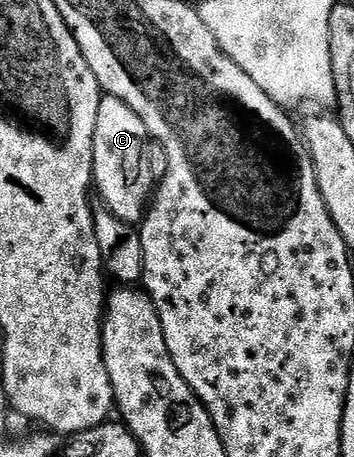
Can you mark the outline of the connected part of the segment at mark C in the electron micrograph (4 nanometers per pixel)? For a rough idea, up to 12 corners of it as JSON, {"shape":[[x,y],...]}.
{"shape":[[98,105],[94,187],[136,225],[154,195],[142,117]]}

